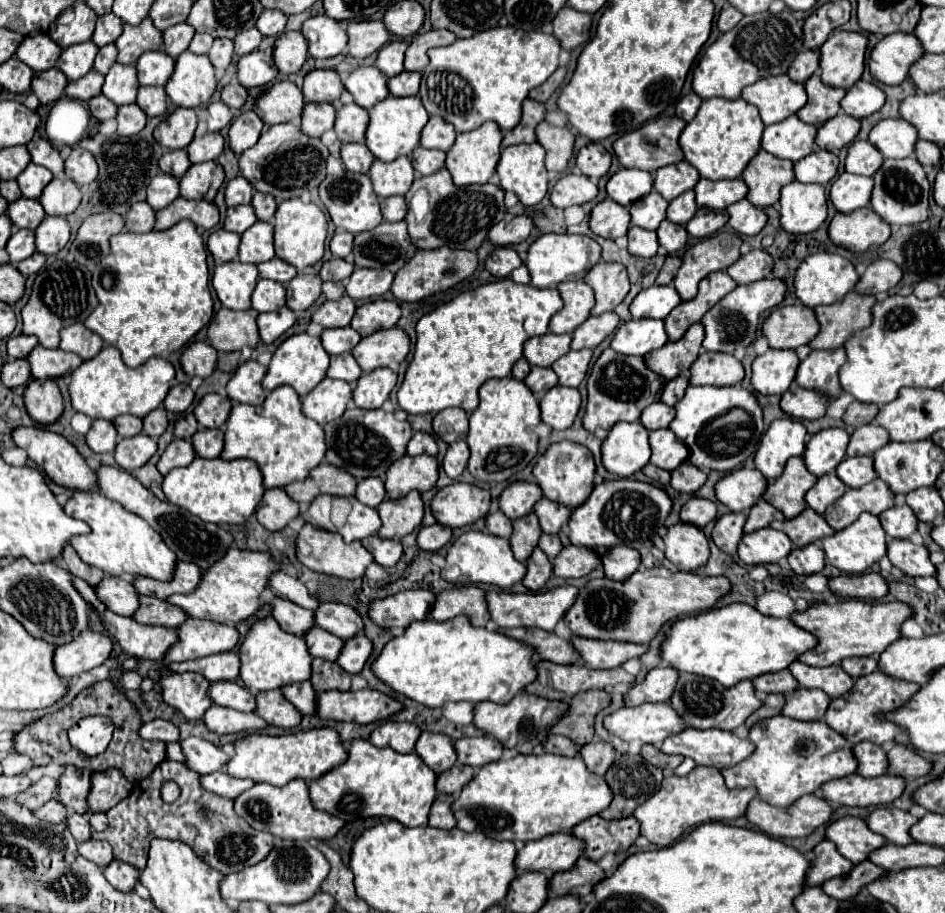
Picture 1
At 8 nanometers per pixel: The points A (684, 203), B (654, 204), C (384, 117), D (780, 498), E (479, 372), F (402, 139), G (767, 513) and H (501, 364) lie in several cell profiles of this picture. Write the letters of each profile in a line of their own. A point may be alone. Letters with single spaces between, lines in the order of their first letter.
A
B
C F
D
E H
G

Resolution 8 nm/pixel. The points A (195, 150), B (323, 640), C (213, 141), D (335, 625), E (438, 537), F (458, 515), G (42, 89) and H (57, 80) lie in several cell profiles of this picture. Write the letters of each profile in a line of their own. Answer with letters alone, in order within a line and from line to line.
A C
B
D
E
F
G H

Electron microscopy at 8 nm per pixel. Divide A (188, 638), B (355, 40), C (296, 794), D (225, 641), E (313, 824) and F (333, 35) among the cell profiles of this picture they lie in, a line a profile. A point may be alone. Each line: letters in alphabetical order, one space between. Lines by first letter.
A D
B
C E
F

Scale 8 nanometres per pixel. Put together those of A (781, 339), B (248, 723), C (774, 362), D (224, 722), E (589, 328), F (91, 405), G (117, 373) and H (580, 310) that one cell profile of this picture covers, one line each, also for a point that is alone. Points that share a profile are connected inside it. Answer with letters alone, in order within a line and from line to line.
A
B D
C
E
F G
H

